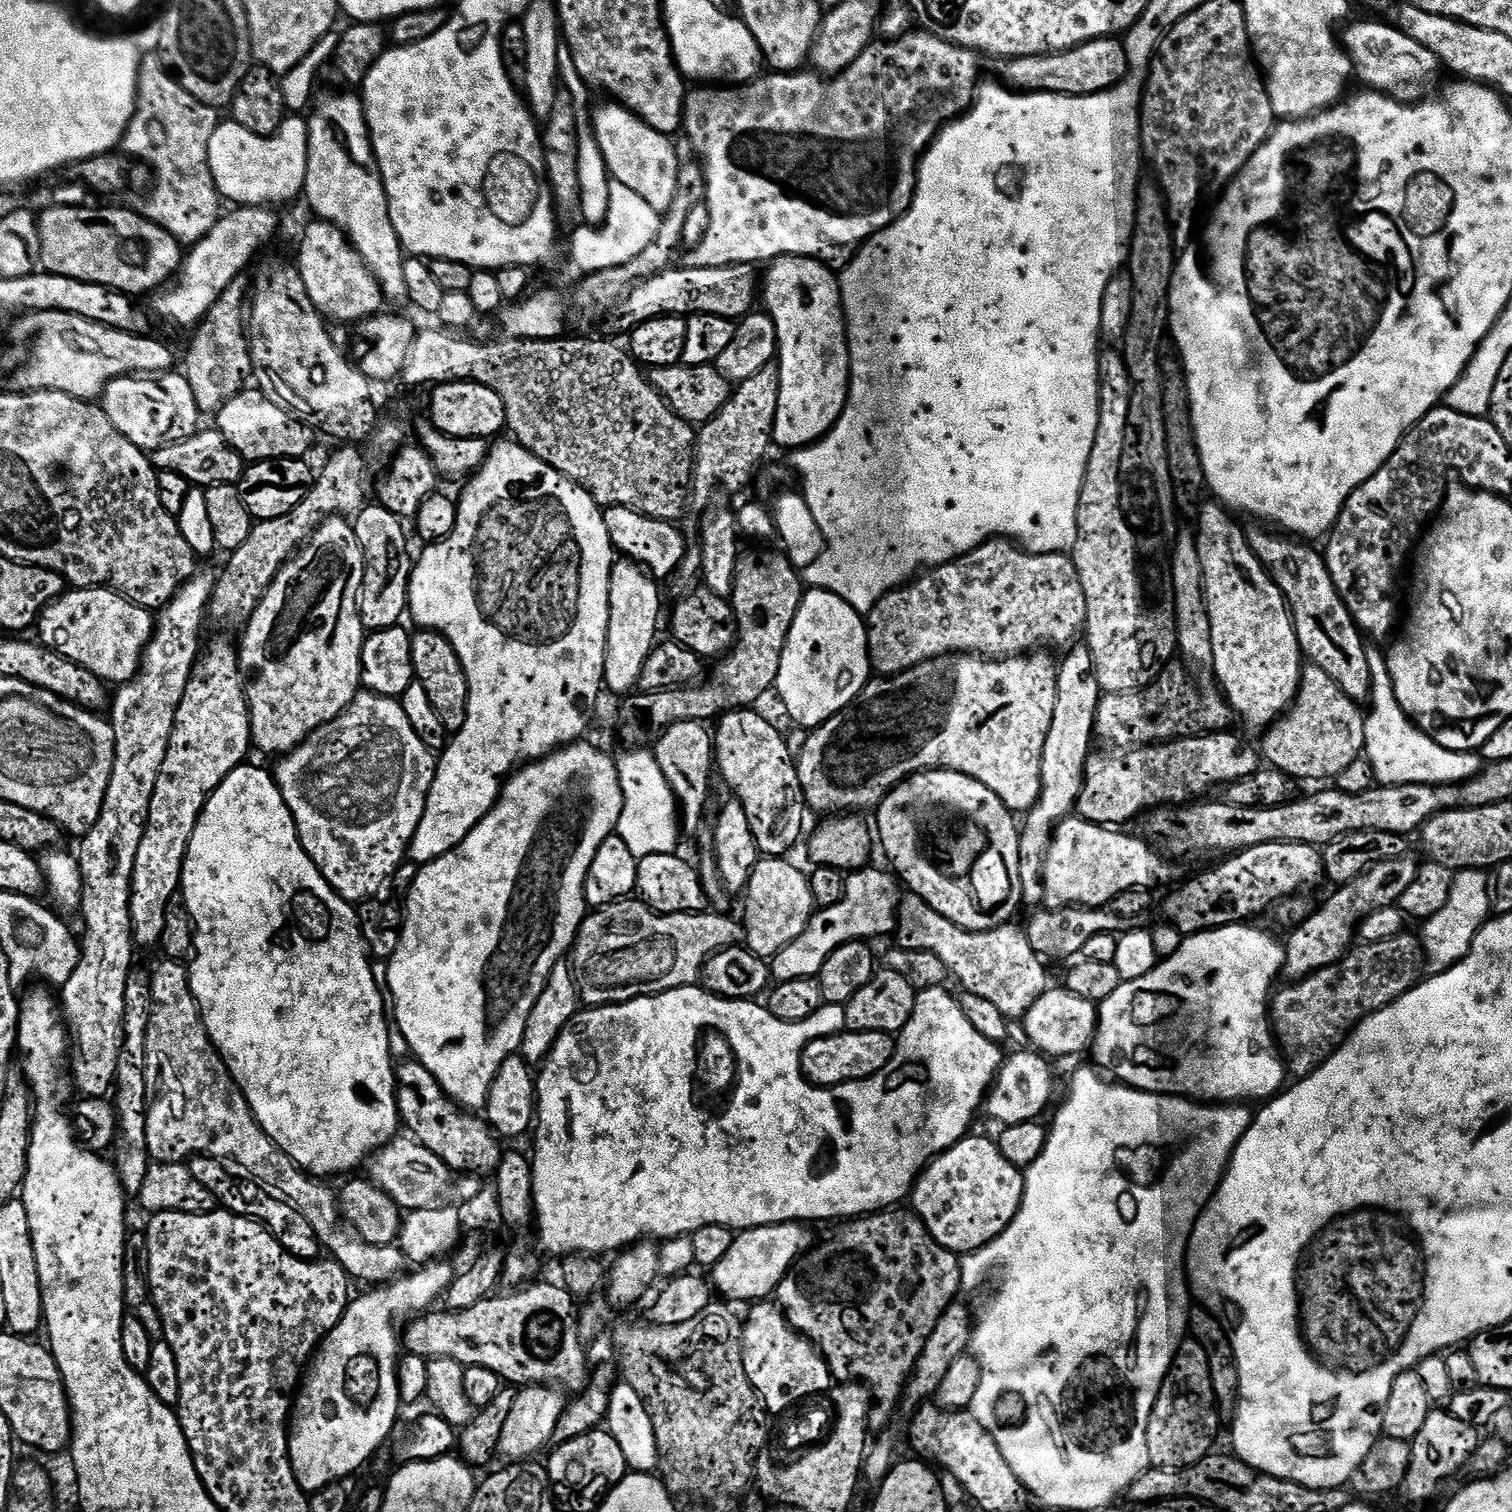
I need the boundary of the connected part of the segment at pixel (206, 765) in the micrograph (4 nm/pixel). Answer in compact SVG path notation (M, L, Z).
M216 640L209 648L207 645L203 649L186 686L186 694L182 694L182 702L174 718L174 730L168 739L168 753L154 786L154 798L150 798L142 846L138 847L138 856L134 863L129 912L133 938L141 949L154 947L159 942L160 935L165 935L166 910L180 892L180 875L184 872L184 859L188 853L190 838L194 834L194 826L198 826L198 818L214 790L218 790L220 783L249 759L248 748L250 752L252 747L248 695L244 693L237 645L228 640Z

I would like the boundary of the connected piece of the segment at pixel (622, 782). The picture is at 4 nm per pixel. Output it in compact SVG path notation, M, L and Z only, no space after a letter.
M649 749L626 750L620 757L617 757L616 769L619 772L619 785L622 786L623 808L619 816L619 826L616 834L620 836L630 852L639 860L642 857L649 857L654 853L675 853L677 851L678 834L680 835L679 805L676 803L676 796L670 790L661 767L658 766L657 758Z

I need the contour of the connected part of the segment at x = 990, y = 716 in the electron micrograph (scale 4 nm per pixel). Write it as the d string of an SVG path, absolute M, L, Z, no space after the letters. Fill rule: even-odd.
M1036 650L1031 654L1023 654L1018 656L1010 656L1007 658L985 658L975 654L945 654L942 656L933 656L930 660L923 660L918 666L913 668L907 668L905 672L897 672L895 676L887 678L872 678L868 683L864 685L864 688L856 695L856 700L853 704L849 704L848 707L843 708L837 716L831 716L825 724L820 724L818 727L811 729L807 733L807 740L802 746L799 755L795 757L796 769L798 770L798 778L800 779L800 785L804 791L804 802L809 809L812 808L816 812L828 812L824 814L856 814L859 813L859 808L869 808L869 810L875 810L880 807L880 803L884 800L884 795L889 792L895 786L895 784L901 784L907 776L912 776L916 772L926 772L934 768L945 768L951 772L957 772L958 774L966 774L970 778L974 778L978 782L982 782L982 786L986 786L986 790L994 790L994 794L998 794L998 798L1002 798L1002 802L1007 808L1014 814L1027 813L1028 809L1032 808L1036 804L1036 800L1040 796L1040 775L1042 774L1042 746L1046 746L1046 734L1050 734L1050 722L1054 718L1054 698L1056 697L1056 669L1058 667L1057 661L1051 660L1047 656L1047 651Z

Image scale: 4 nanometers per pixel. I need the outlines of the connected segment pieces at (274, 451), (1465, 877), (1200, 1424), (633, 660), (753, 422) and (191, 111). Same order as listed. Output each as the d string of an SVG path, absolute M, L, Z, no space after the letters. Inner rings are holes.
M245 390L230 398L220 411L215 413L214 420L215 431L223 434L226 442L230 442L234 450L238 450L245 462L282 458L298 460L307 457L307 452L312 448L313 429L285 405L273 397L265 396L259 390Z
M1467 868L1465 872L1455 873L1450 886L1450 898L1446 898L1446 906L1442 906L1438 914L1423 921L1424 959L1433 973L1444 972L1467 956L1474 938L1493 915L1488 893L1489 879L1489 873L1479 868Z
M1185 1338L1172 1360L1172 1369L1160 1387L1158 1398L1152 1407L1146 1430L1146 1446L1150 1446L1150 1465L1153 1468L1189 1468L1194 1462L1206 1458L1215 1448L1216 1435L1220 1432L1222 1413L1216 1402L1216 1395L1210 1382L1210 1362L1206 1350L1197 1340Z
M627 558L613 563L610 574L610 622L608 645L604 655L603 687L628 694L637 687L646 658L657 643L656 627L660 624L660 588L640 565Z
M775 363L762 366L758 374L739 381L726 406L722 406L722 410L718 410L718 414L714 414L714 418L710 418L699 429L690 496L700 510L707 509L713 503L712 495L719 488L736 492L748 483L753 483L754 473L765 463L768 444L773 443L772 431L778 414L779 389L779 367Z
M145 55L141 59L140 77L136 87L136 112L128 124L128 129L124 131L122 148L133 161L147 166L154 177L154 183L151 185L152 193L145 198L144 205L139 205L140 215L162 226L162 230L169 232L184 246L198 243L219 222L222 215L222 207L220 208L222 197L210 174L208 161L210 138L214 138L214 130L218 123L216 116L218 116L217 109L198 102L194 94L186 94L186 90L182 90L180 83L162 66L159 55Z

